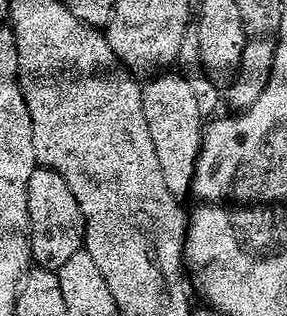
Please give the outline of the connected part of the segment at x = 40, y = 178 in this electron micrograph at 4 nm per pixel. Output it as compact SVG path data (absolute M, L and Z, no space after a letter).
M39 168L31 176L29 185L29 233L31 258L40 269L59 272L71 256L75 256L85 244L85 221L75 200L75 192L67 188L67 180L53 170Z

